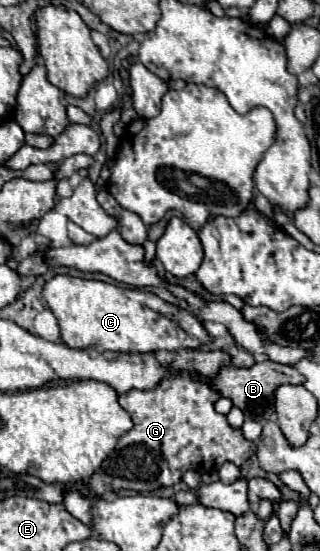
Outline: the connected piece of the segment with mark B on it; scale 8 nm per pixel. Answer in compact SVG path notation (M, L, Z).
M262 361L256 363L250 369L238 369L238 367L224 367L214 379L204 379L208 381L212 387L216 387L220 391L222 397L230 397L232 403L236 407L240 407L246 415L246 419L254 419L254 421L266 421L270 413L274 413L274 391L280 385L304 385L304 375L300 375L294 367L290 365L280 365L274 361Z

